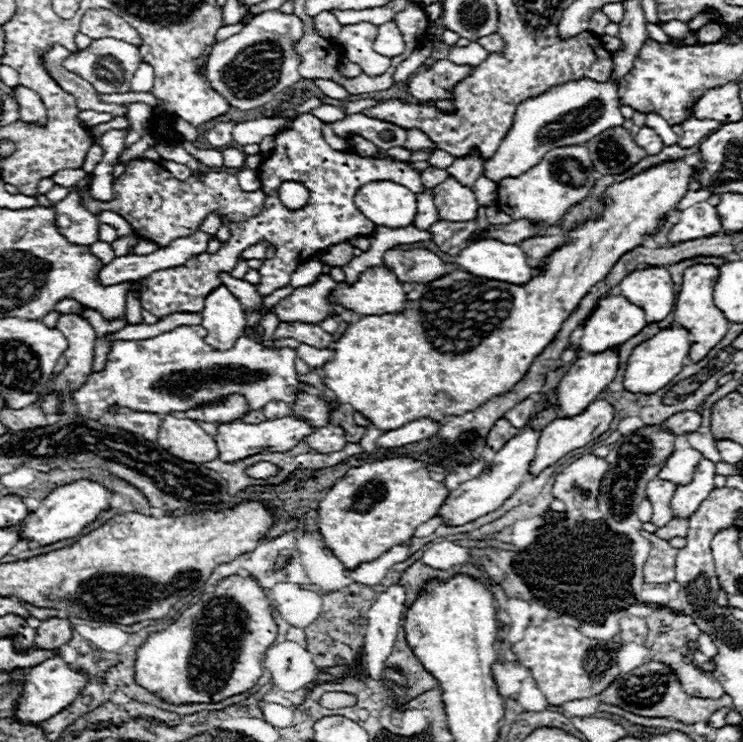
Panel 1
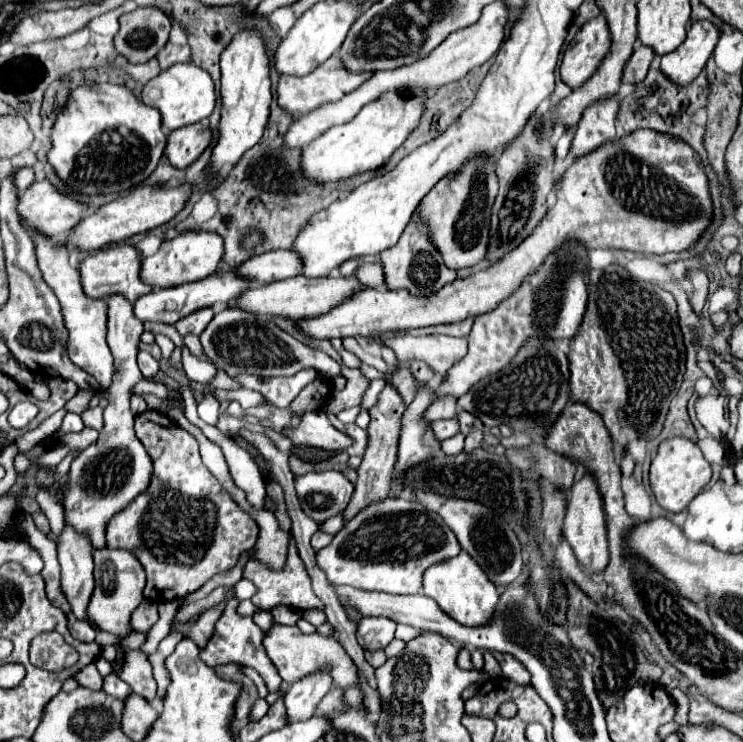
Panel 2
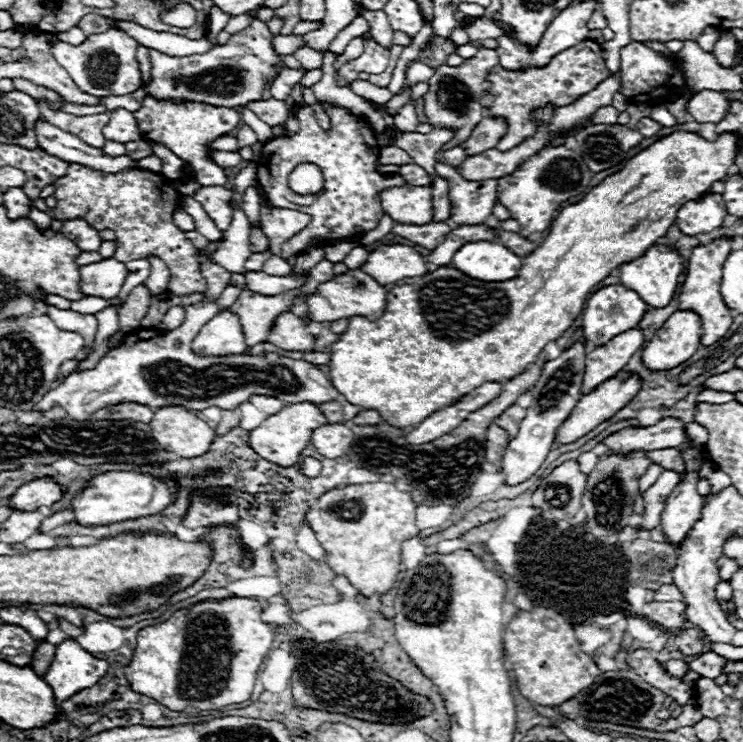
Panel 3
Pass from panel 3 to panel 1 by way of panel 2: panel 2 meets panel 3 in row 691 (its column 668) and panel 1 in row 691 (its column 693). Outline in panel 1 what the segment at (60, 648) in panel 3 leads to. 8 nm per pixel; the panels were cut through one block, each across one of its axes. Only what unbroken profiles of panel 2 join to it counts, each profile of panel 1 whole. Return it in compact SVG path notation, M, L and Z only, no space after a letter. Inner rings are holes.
M52 656L46 662L30 668L28 678L24 682L24 692L18 704L18 718L22 722L34 722L40 724L44 720L48 720L52 714L58 714L60 710L64 710L72 700L76 700L76 696L80 694L80 690L90 682L88 674L72 670L62 656Z

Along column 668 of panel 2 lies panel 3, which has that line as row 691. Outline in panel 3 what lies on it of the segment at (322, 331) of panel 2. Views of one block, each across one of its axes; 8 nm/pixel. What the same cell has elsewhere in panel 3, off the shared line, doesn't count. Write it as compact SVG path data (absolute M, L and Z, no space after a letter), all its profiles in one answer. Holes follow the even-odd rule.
M232 596L222 602L198 602L190 610L174 612L160 626L142 628L132 662L126 666L128 684L170 710L188 706L218 710L248 700L256 672L274 640L274 630L262 622L260 614L258 600Z

